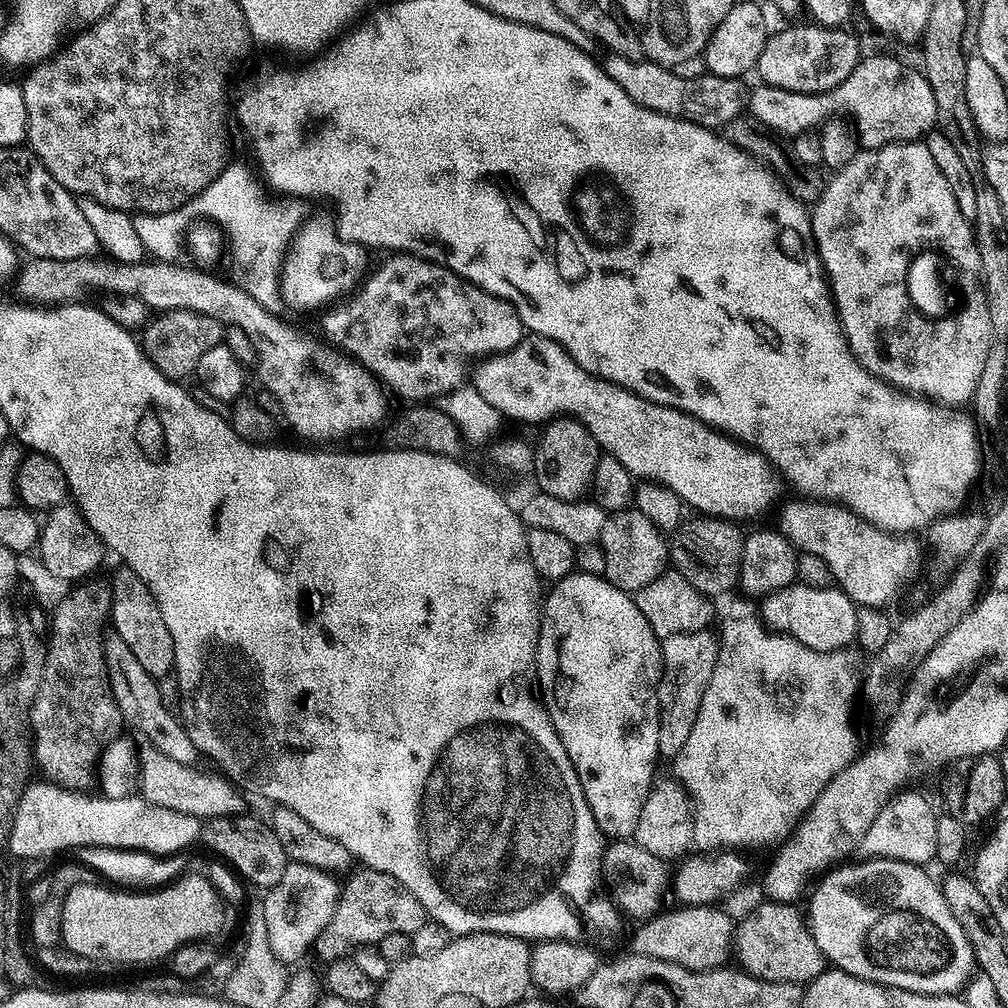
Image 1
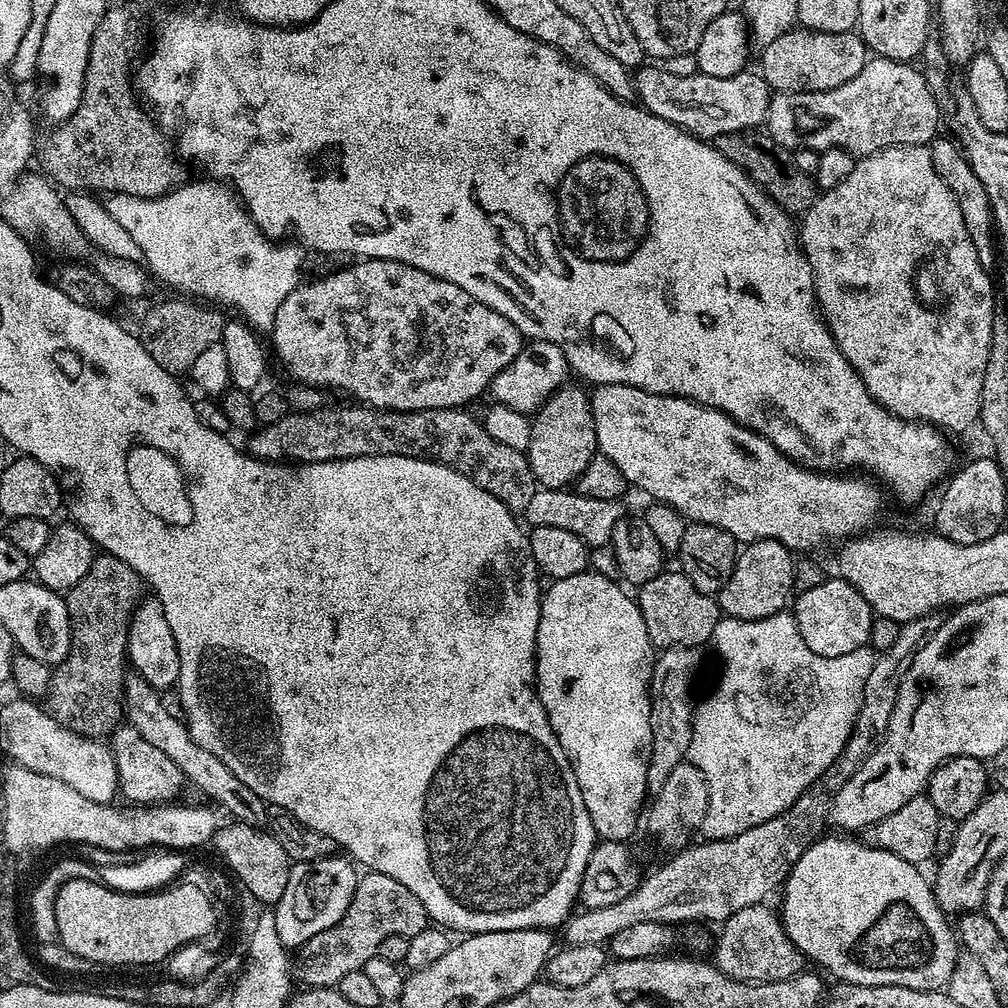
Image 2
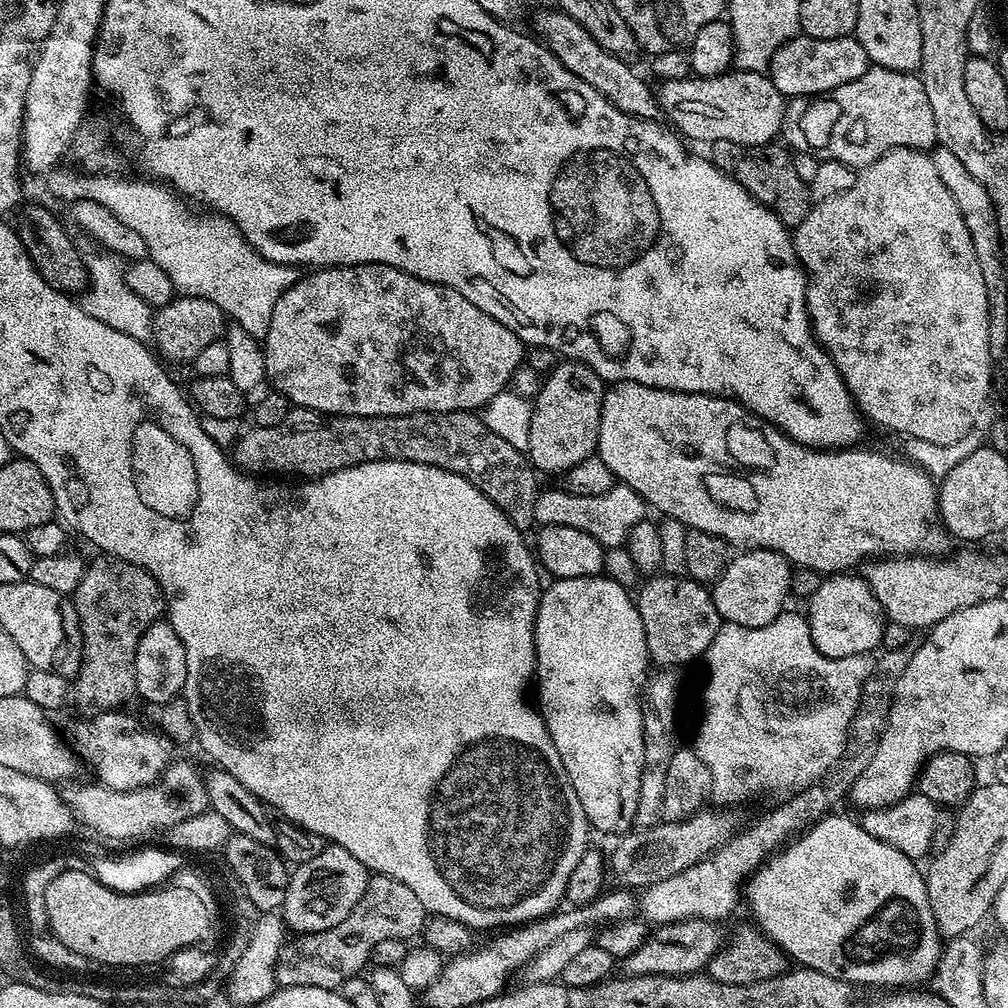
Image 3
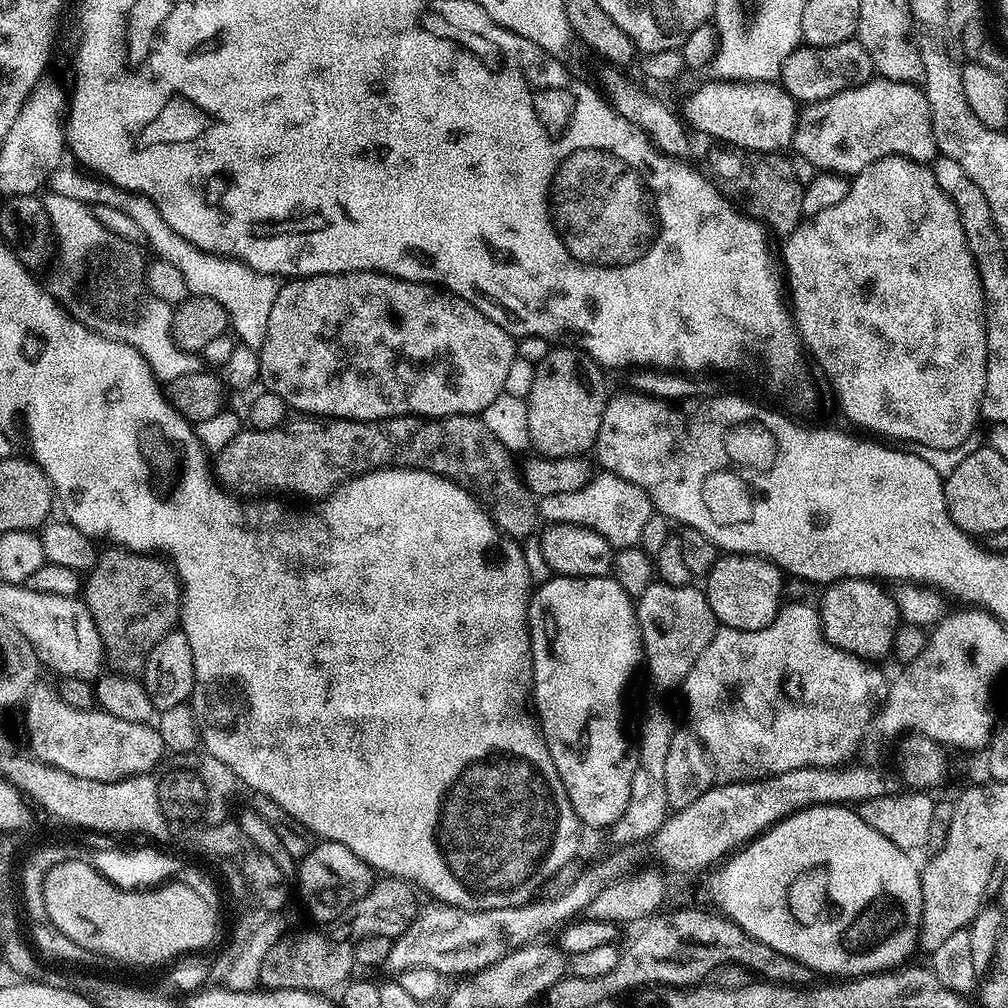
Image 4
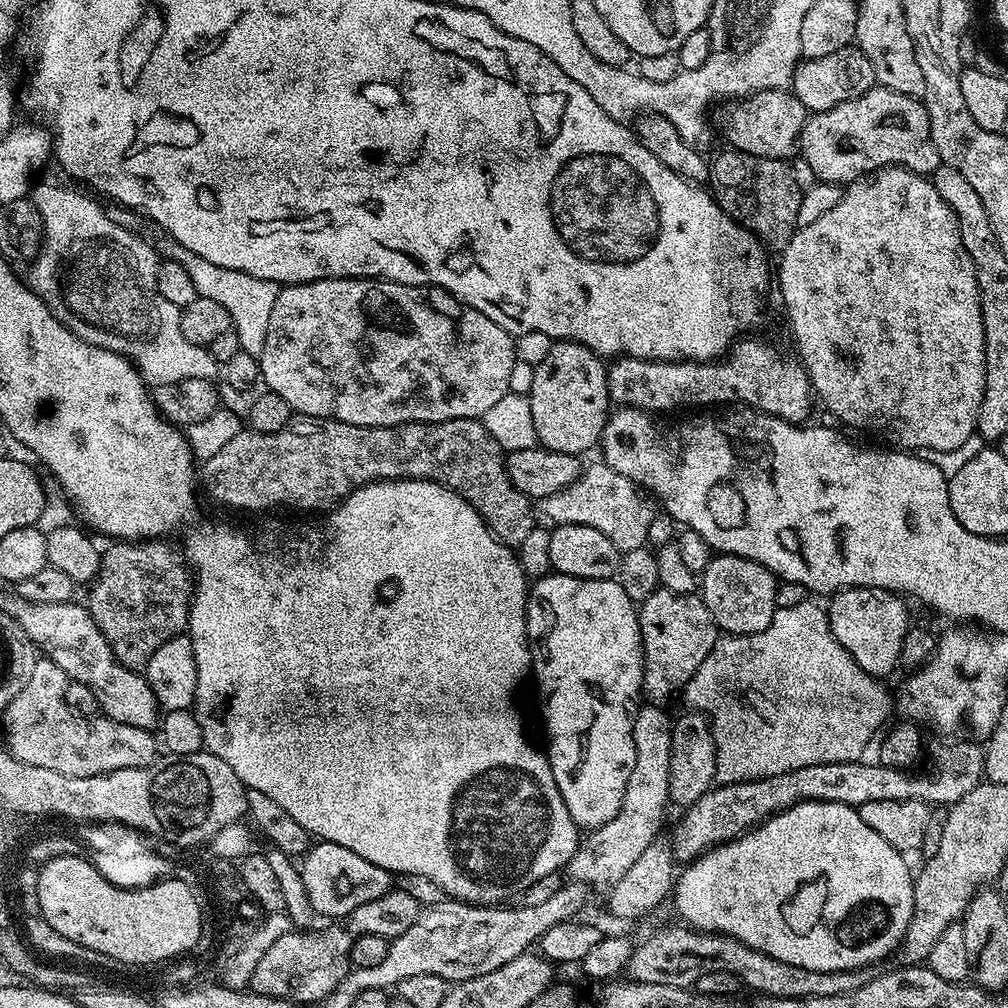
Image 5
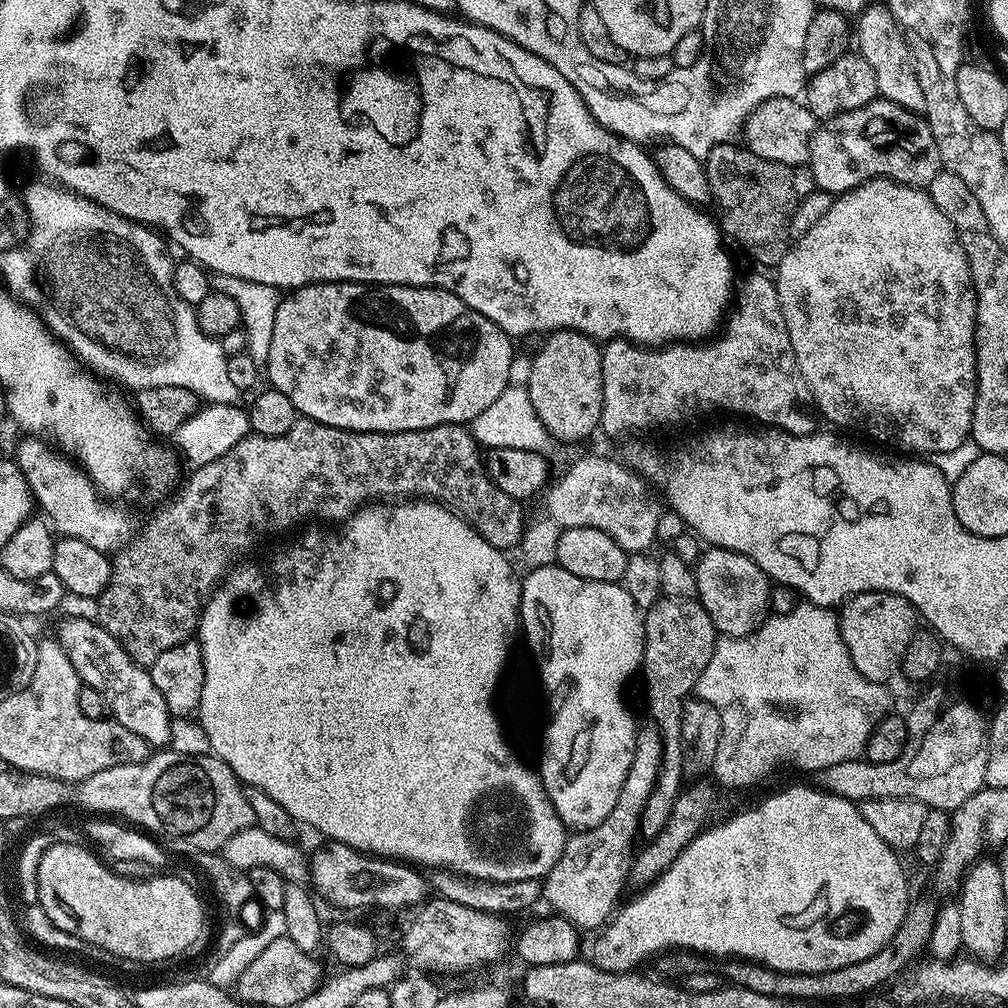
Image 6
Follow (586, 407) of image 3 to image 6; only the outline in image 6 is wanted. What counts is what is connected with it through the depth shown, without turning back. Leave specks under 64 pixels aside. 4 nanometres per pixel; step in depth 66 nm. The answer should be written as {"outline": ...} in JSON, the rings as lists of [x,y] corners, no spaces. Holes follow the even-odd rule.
{"outline":[[[569,328],[553,332],[545,340],[528,368],[530,400],[553,441],[584,440],[600,428],[602,418],[601,345],[584,332]]]}

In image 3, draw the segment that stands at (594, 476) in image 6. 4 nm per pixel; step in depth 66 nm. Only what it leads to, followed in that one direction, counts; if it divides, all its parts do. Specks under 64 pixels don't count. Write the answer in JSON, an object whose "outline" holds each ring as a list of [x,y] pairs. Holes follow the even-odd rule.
{"outline":[[[617,482],[606,494],[583,496],[570,494],[563,487],[556,486],[549,492],[537,491],[534,502],[534,518],[540,526],[574,526],[574,530],[582,530],[582,534],[590,534],[602,547],[618,548],[627,541],[630,530],[645,519],[646,505],[642,497],[633,488]]]}

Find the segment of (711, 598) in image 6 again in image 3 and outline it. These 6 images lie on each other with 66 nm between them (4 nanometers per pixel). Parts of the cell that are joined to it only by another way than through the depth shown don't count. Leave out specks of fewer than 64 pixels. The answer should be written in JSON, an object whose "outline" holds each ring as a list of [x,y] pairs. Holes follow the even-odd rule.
{"outline":[[[769,548],[740,550],[729,559],[726,570],[711,585],[712,601],[725,624],[747,628],[770,626],[785,611],[792,590],[793,565],[787,558]]]}

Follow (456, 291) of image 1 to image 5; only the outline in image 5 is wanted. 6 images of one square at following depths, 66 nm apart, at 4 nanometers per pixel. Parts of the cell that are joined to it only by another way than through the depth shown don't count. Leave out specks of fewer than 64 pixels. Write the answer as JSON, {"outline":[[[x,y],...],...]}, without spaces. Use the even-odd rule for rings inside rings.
{"outline":[[[325,276],[322,280],[305,284],[289,284],[281,287],[270,313],[265,345],[258,357],[259,379],[263,387],[289,404],[293,413],[300,416],[317,416],[338,422],[350,422],[354,426],[394,426],[395,424],[433,424],[447,420],[475,420],[482,418],[498,398],[510,391],[512,371],[516,368],[516,344],[511,332],[502,330],[498,322],[490,322],[486,314],[474,310],[469,304],[453,296],[451,292],[435,286],[403,284],[366,276]]]}

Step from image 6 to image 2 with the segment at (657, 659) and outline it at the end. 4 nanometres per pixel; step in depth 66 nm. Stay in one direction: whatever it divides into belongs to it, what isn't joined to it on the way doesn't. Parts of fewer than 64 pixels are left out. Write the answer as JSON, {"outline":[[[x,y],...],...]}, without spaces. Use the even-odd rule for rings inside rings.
{"outline":[[[679,570],[659,572],[650,582],[639,585],[634,599],[642,610],[646,634],[650,634],[653,649],[700,648],[711,641],[714,626],[722,619],[719,603],[712,596],[702,594]]]}

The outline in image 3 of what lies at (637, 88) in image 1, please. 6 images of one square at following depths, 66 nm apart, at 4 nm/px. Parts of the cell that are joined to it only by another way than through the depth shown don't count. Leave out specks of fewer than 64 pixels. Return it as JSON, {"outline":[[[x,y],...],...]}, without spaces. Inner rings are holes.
{"outline":[[[729,70],[720,76],[693,74],[684,80],[661,80],[655,93],[661,113],[668,115],[667,123],[689,141],[771,144],[781,135],[784,126],[786,97],[764,72]]]}

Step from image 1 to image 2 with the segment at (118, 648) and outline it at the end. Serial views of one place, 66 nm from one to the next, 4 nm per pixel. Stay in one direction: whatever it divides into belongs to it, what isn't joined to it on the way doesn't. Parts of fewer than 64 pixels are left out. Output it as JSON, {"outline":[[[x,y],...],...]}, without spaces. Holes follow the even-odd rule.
{"outline":[[[135,674],[125,675],[124,720],[127,727],[138,730],[138,734],[142,734],[142,738],[146,738],[146,742],[150,742],[150,746],[162,750],[162,754],[166,754],[166,758],[170,758],[170,762],[174,762],[174,766],[178,766],[178,770],[182,770],[185,781],[191,787],[193,784],[202,795],[209,796],[213,800],[213,802],[211,801],[213,805],[221,804],[232,815],[229,817],[233,821],[257,826],[269,823],[270,812],[264,809],[267,808],[266,801],[258,798],[258,794],[254,794],[254,790],[250,790],[250,786],[246,786],[246,782],[242,782],[242,778],[234,778],[234,774],[230,774],[230,770],[226,770],[225,764],[219,758],[214,758],[214,754],[210,754],[210,750],[202,750],[202,746],[198,746],[198,742],[194,742],[185,723],[181,719],[171,717],[162,706],[161,693],[157,692],[154,686],[150,686],[150,682],[146,682],[146,678]]]}

